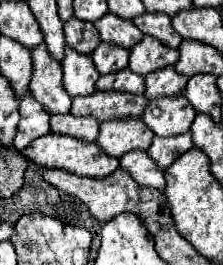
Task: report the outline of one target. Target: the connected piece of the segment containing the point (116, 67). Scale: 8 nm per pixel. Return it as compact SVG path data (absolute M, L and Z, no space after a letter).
M100 43L94 49L92 59L94 59L96 69L100 71L100 75L114 73L114 71L120 71L120 69L128 67L128 49L114 47L110 43Z

